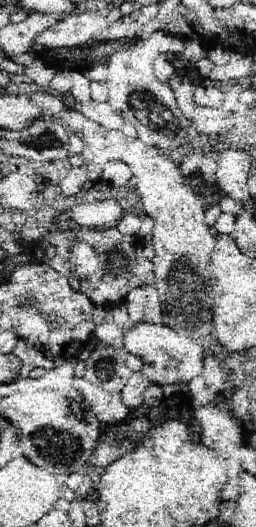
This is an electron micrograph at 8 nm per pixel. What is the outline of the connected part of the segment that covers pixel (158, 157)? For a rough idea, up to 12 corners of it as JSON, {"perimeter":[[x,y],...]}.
{"perimeter":[[29,97],[83,141],[89,179],[129,165],[155,221],[163,325],[213,331],[213,237],[205,205],[155,145]]}

